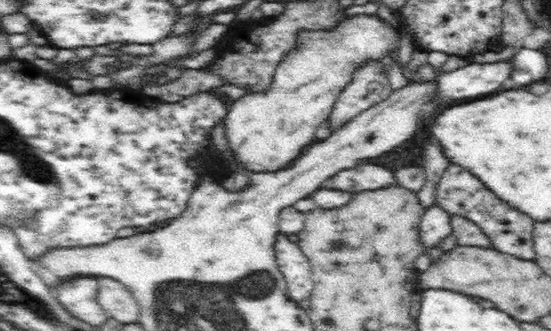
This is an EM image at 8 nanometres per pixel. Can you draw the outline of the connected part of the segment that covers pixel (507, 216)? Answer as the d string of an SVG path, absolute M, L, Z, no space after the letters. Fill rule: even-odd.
M449 164L441 174L435 194L437 204L449 215L463 216L477 225L489 239L491 248L519 259L534 261L534 222L532 219L511 210L507 207L507 204L501 203L501 200L495 198L470 171L467 171L464 167Z

